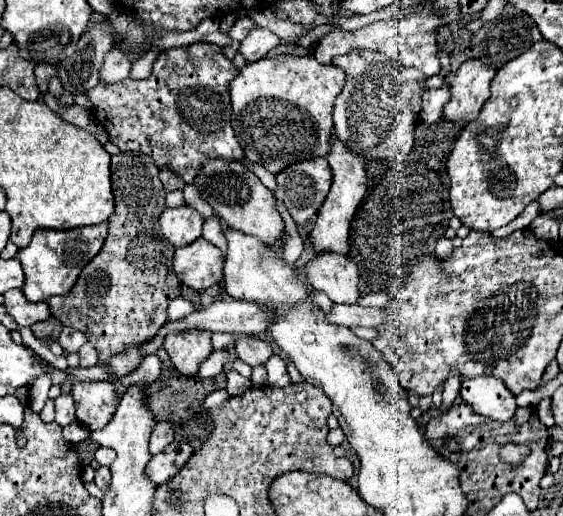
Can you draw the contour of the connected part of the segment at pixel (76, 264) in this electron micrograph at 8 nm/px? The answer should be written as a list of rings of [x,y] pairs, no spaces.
[[[108,222],[94,226],[78,226],[72,230],[46,230],[46,228],[36,230],[32,242],[26,248],[18,250],[16,254],[26,274],[22,286],[24,296],[30,302],[40,302],[56,294],[68,294],[68,290],[72,290],[76,278],[80,276],[82,268],[100,252],[106,236],[108,236]]]

